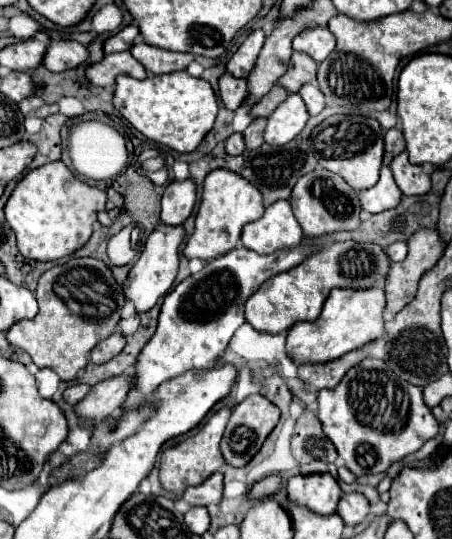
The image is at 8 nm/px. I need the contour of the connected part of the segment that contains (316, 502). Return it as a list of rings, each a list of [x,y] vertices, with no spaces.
[[[329,473],[295,475],[287,481],[287,491],[293,503],[307,505],[319,515],[333,515],[341,499],[339,483]]]

